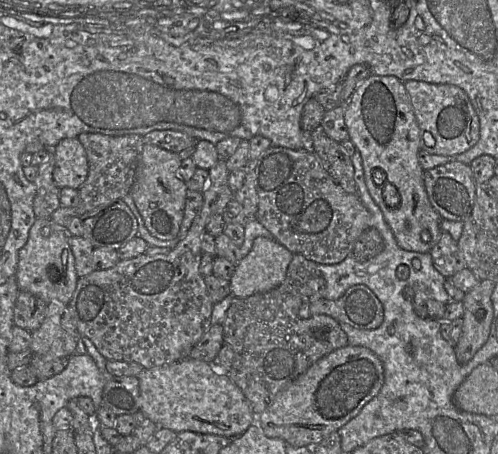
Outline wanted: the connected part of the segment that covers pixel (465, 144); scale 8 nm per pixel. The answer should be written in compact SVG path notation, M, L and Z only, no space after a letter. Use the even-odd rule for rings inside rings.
M408 80L404 82L404 85L419 126L421 149L436 155L455 157L478 142L480 138L479 118L463 89L456 85L435 84L418 80ZM427 131L435 139L433 146L429 146L424 140L424 134Z

